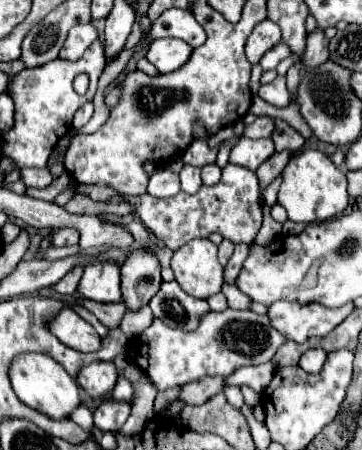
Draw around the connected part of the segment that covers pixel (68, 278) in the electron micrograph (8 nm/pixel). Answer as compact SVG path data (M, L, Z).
M75 267L75 269L69 271L59 283L55 283L55 285L51 287L51 291L57 293L59 297L71 297L73 291L77 289L77 283L79 283L79 279L81 279L81 273L83 273L83 269L81 269L81 267Z

